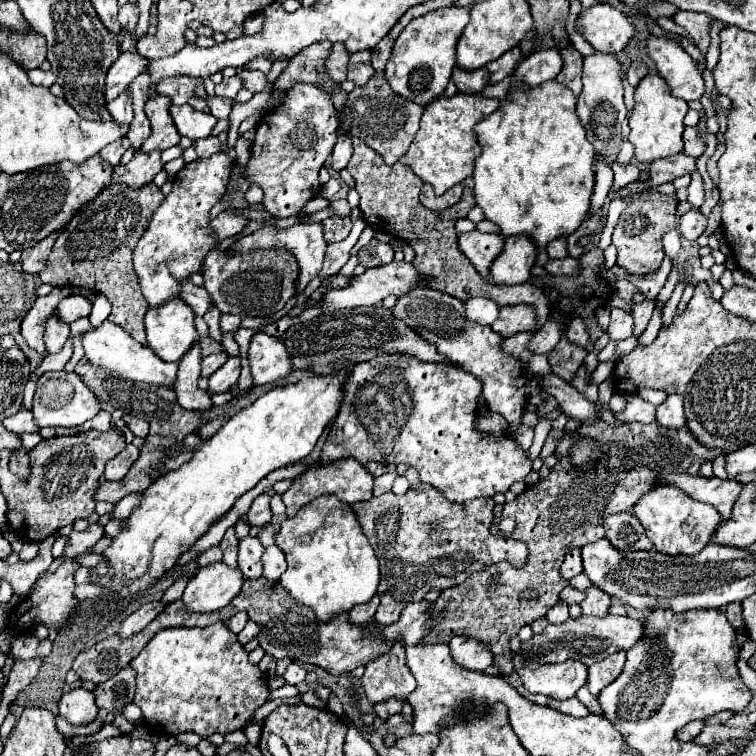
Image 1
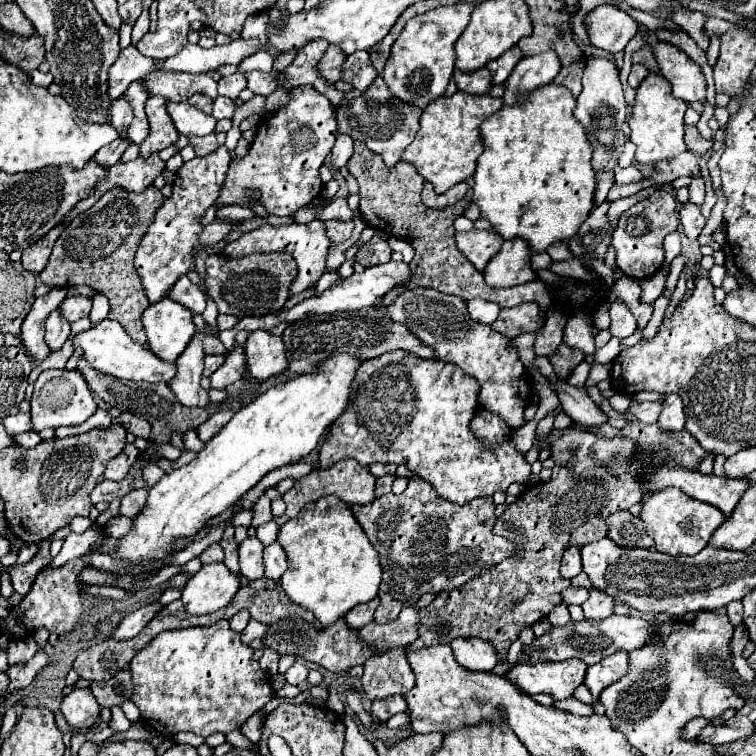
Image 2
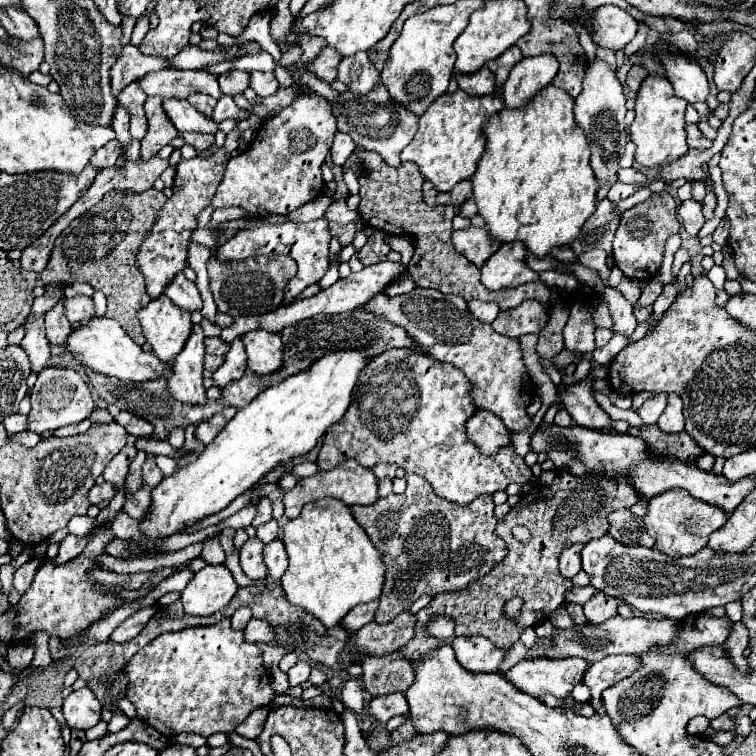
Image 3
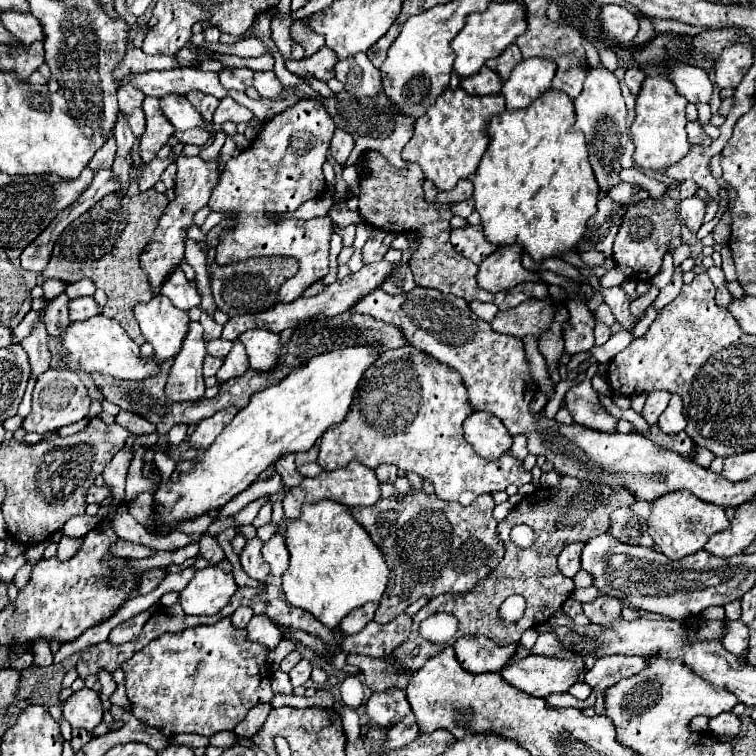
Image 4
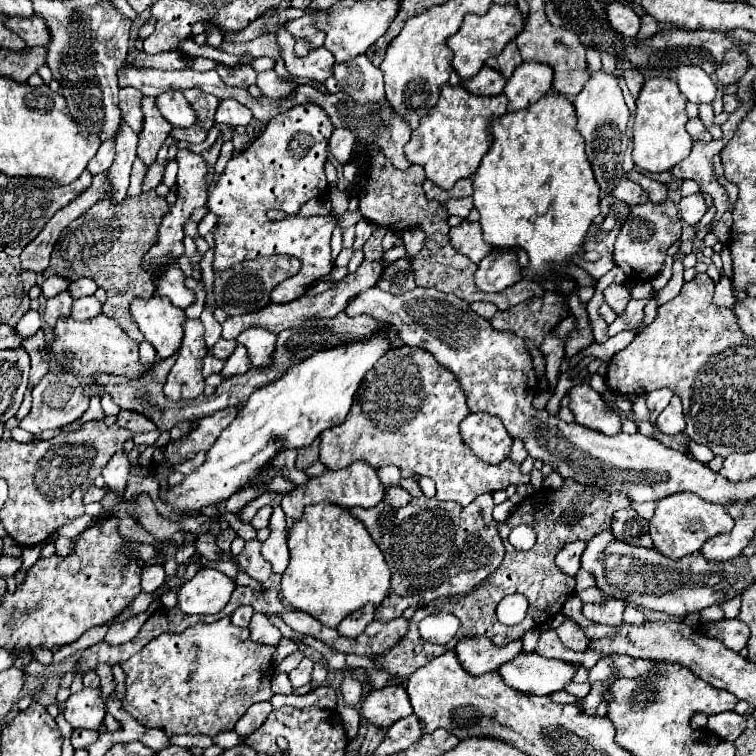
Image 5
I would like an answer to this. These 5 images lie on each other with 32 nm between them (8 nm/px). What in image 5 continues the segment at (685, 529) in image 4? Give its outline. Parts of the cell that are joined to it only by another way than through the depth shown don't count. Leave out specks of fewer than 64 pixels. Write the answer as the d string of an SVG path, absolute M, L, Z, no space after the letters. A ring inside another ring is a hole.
M682 492L682 494L666 496L664 500L656 504L654 518L650 520L650 536L658 552L662 552L668 558L682 558L682 556L698 552L708 538L730 532L732 524L734 520L728 516L724 506L704 502L690 492Z

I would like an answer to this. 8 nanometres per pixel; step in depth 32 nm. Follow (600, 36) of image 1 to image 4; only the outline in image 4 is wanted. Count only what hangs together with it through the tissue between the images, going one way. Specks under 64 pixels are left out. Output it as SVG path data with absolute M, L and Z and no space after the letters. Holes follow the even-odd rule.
M606 4L602 8L602 30L604 38L610 44L626 44L630 42L636 32L638 32L638 16L634 16L630 10L616 6L616 4Z

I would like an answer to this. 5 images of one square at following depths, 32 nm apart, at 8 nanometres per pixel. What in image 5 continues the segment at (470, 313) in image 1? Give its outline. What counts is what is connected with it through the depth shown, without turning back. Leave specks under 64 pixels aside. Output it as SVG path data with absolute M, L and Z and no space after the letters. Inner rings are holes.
M474 302L472 304L472 310L476 314L480 314L480 316L484 316L486 320L492 320L492 316L498 312L496 304L492 304L492 302Z

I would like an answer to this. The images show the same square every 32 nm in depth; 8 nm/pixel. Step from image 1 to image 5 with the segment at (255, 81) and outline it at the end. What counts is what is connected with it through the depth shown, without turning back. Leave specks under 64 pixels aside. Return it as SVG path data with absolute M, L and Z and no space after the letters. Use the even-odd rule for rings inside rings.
M266 70L266 72L258 72L258 80L256 80L256 86L262 90L264 96L268 98L284 98L284 96L290 96L298 84L292 82L292 80L284 80L278 72L274 70Z

